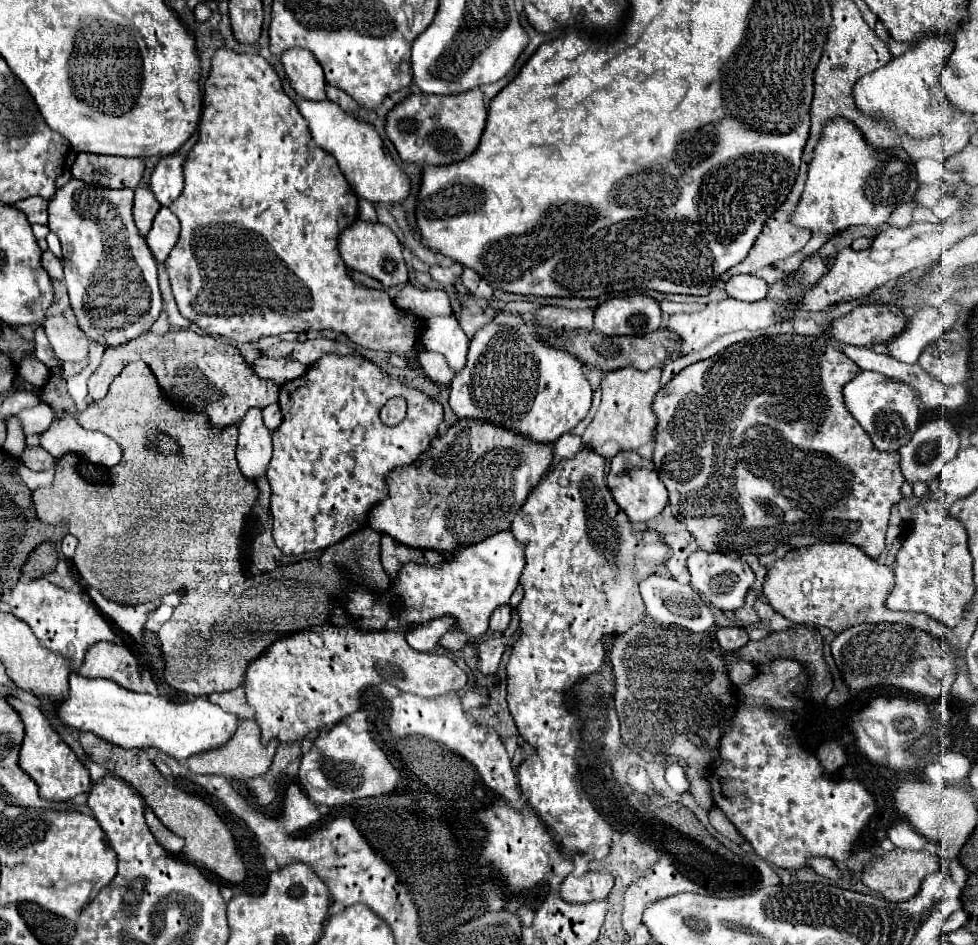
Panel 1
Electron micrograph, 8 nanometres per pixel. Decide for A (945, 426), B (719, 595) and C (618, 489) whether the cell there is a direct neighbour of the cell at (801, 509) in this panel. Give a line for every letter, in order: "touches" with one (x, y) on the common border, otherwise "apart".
A: touches (900, 466)
B: touches (718, 551)
C: touches (660, 480)

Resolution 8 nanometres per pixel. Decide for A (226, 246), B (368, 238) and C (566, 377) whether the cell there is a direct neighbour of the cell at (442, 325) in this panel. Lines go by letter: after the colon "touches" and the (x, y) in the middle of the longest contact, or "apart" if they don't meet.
A: touches (421, 331)
B: apart
C: touches (465, 359)

